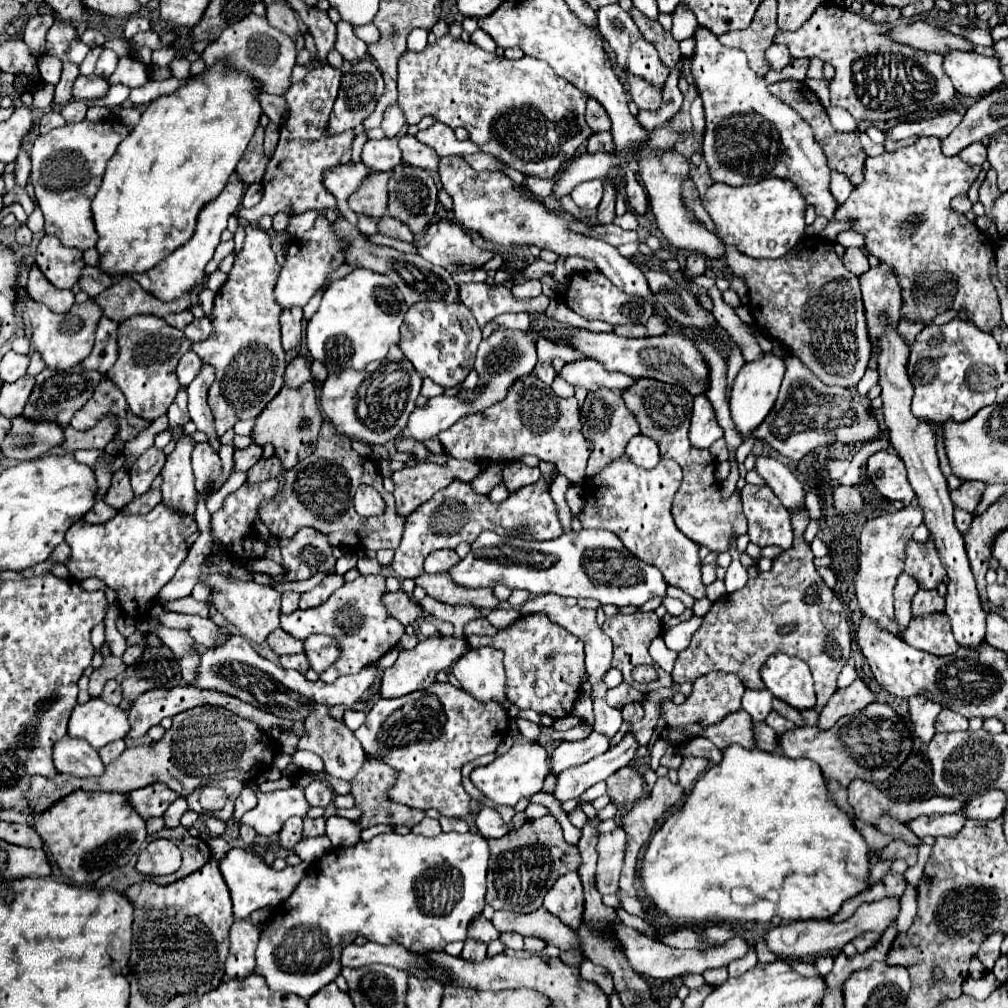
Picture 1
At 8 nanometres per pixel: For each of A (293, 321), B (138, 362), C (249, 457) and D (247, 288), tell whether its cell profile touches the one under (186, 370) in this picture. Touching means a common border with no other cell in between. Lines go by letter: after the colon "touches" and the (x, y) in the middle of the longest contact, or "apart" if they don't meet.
A: apart
B: touches (177, 365)
C: apart
D: touches (197, 355)

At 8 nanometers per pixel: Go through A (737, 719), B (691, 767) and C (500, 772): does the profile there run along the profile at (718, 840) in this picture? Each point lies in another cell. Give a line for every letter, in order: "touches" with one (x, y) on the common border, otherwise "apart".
A: touches (741, 746)
B: touches (698, 778)
C: apart

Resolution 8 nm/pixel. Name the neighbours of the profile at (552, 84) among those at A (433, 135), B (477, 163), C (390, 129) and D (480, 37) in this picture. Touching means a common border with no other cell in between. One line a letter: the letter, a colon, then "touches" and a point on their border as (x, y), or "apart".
A: touches (475, 143)
B: touches (493, 156)
C: touches (403, 112)
D: touches (481, 47)

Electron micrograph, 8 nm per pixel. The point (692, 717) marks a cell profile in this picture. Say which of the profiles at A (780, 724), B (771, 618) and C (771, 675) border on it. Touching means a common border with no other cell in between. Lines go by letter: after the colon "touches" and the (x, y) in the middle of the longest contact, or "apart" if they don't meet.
A: apart
B: touches (725, 672)
C: apart

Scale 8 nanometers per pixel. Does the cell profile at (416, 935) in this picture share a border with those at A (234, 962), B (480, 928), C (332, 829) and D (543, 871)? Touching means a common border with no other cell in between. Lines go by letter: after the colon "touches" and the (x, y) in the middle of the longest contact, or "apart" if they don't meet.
A: touches (255, 950)
B: touches (468, 926)
C: touches (348, 846)
D: touches (486, 871)

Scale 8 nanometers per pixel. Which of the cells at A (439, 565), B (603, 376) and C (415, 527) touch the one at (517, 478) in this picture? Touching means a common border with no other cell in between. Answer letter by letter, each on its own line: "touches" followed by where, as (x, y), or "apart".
A: apart
B: apart
C: touches (525, 486)

